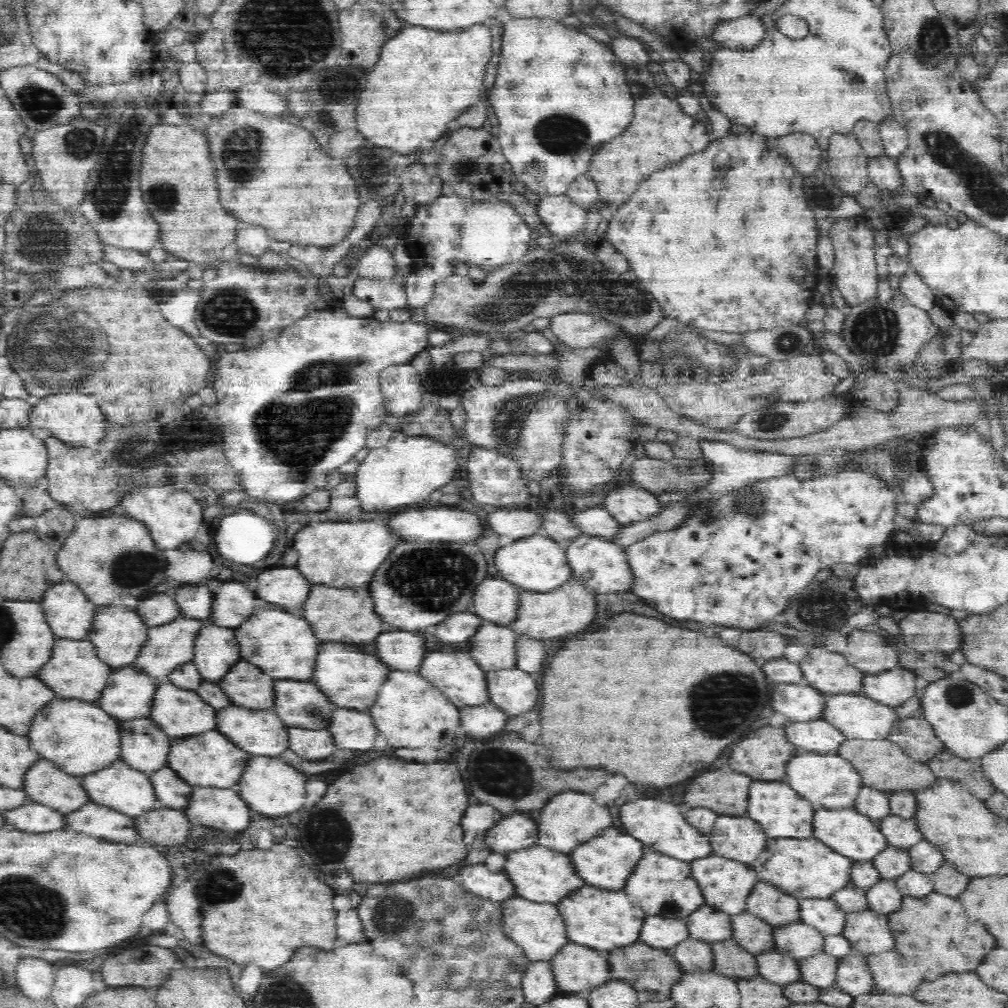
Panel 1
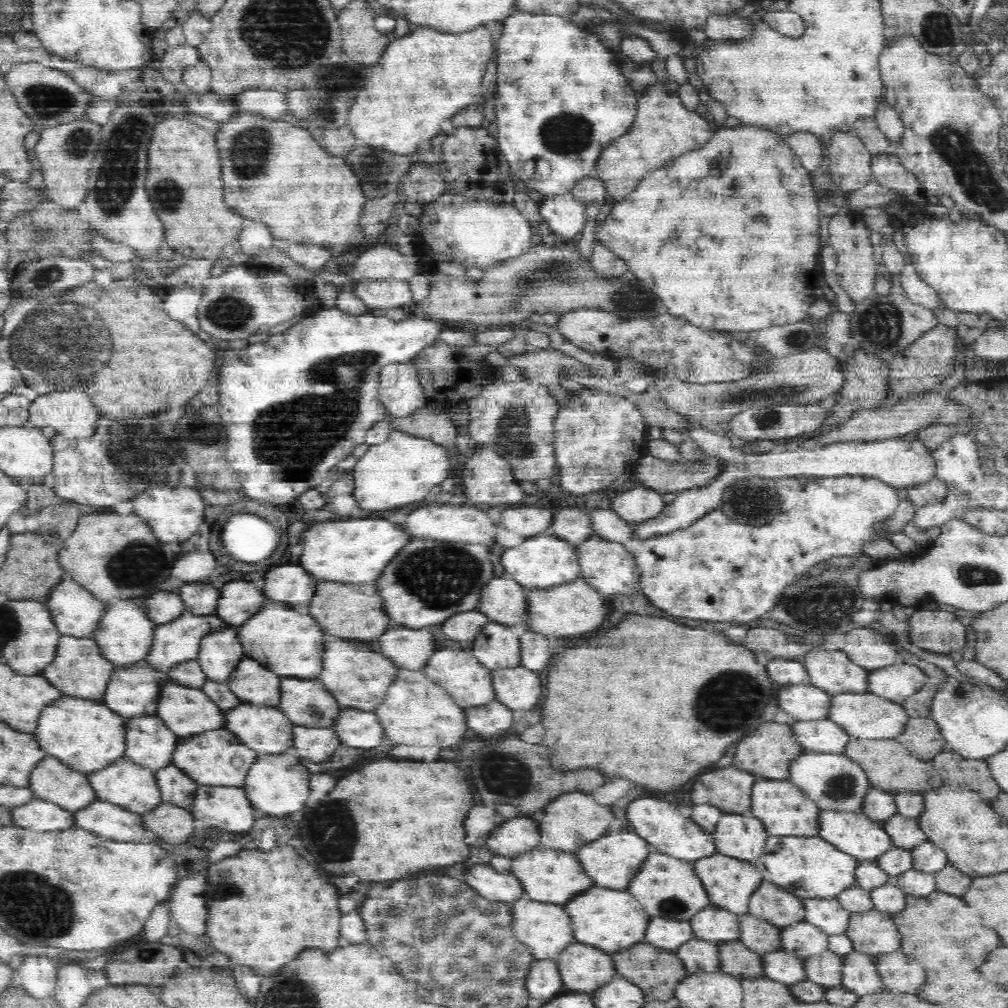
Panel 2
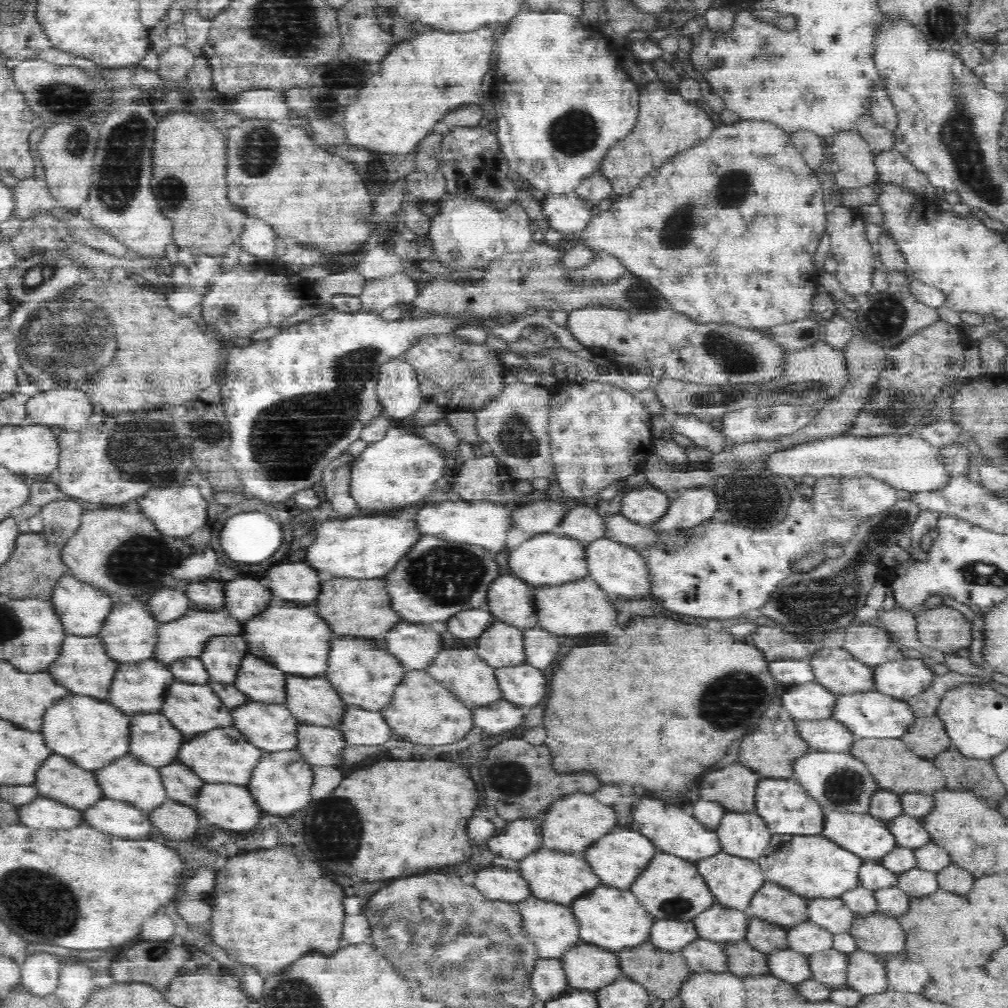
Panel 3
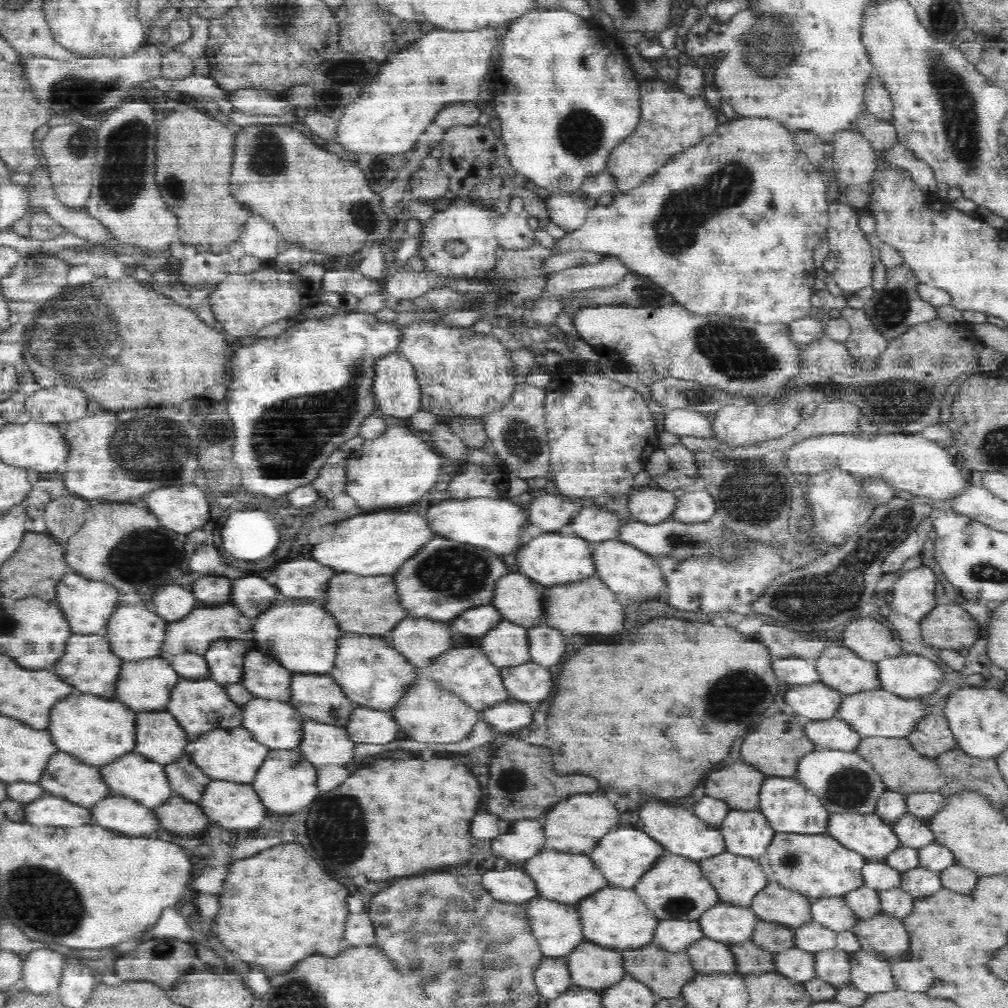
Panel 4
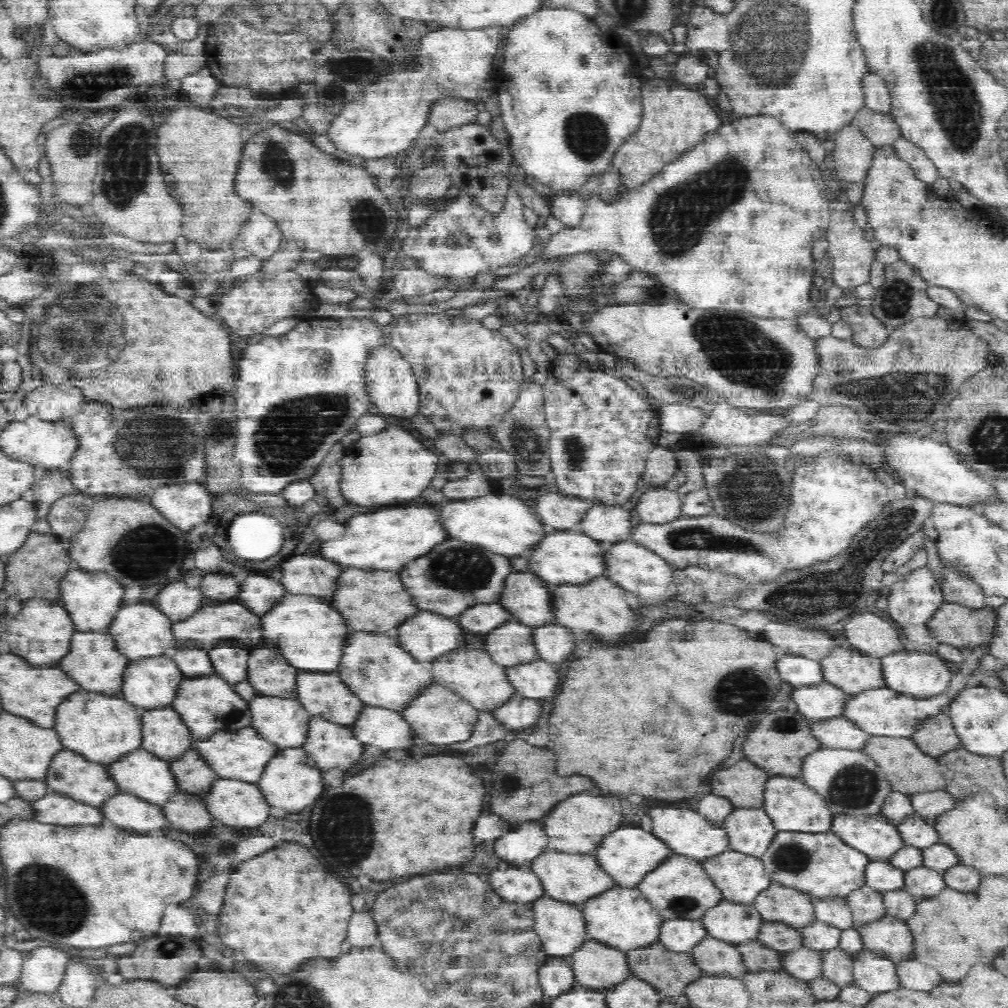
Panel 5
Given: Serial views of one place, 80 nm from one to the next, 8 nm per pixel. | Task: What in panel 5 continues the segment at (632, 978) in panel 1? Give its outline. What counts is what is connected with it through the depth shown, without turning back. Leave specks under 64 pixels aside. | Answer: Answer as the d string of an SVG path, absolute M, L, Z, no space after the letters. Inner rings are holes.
M656 942L648 947L633 949L626 952L632 976L652 982L666 996L682 996L690 983L702 978L705 973L695 963L692 953L674 952L662 943Z

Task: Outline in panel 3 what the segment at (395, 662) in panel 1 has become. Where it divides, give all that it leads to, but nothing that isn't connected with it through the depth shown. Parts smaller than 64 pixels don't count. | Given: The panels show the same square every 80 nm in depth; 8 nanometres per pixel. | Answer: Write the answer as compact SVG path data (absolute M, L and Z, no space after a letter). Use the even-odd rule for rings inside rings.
M400 621L383 635L389 651L394 653L409 671L427 669L442 649L442 632L432 630L430 622Z

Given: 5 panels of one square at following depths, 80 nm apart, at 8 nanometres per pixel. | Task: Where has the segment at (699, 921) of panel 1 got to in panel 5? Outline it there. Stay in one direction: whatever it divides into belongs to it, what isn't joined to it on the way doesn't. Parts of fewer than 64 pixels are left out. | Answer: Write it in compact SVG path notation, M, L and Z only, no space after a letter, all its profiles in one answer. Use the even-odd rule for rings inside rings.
M722 900L701 918L710 937L737 944L756 940L765 924L754 903Z

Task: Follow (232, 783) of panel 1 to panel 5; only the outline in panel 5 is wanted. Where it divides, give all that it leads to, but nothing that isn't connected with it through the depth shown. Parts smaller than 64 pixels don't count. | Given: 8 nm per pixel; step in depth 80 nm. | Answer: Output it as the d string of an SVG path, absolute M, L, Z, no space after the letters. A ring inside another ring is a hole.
M250 726L235 733L223 733L212 736L211 739L194 743L206 756L206 761L213 765L219 778L236 778L246 782L257 783L261 779L264 767L276 754L280 752L281 745L266 740L256 728Z

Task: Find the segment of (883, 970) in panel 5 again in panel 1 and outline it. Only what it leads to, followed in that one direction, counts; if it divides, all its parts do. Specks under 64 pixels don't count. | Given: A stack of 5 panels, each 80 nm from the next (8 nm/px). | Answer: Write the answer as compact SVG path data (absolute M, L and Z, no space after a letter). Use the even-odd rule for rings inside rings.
M858 952L841 957L837 972L838 979L834 986L856 997L860 994L869 995L876 992L876 988L874 988L877 986L876 978L867 960L867 955Z

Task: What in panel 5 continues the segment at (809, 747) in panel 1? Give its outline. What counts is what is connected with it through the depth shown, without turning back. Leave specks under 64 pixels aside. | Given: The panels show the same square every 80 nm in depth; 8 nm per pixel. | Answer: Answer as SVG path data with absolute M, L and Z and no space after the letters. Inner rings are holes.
M845 716L815 724L813 735L828 748L862 750L873 736Z

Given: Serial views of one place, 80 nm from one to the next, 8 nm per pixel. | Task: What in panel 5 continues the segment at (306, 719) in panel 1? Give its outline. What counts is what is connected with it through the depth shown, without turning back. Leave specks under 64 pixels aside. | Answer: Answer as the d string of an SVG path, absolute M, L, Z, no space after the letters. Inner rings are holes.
M304 671L300 672L297 680L298 699L306 708L316 716L322 716L326 720L336 724L351 726L358 722L361 712L365 710L366 702L358 697L353 689L342 680L338 671Z

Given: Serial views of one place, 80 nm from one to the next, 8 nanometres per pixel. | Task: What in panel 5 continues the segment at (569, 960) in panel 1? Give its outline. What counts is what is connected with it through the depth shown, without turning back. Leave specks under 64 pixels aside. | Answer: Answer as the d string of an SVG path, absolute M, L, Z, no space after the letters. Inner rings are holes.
M587 940L570 955L579 986L607 990L632 976L626 951Z

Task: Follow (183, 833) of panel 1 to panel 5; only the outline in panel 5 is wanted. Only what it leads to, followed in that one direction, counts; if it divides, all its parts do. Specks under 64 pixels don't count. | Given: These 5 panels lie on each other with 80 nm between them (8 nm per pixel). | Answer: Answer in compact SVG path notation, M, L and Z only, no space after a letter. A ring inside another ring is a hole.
M178 792L167 800L162 807L166 818L178 830L194 832L198 828L210 826L215 819L207 809L203 794Z

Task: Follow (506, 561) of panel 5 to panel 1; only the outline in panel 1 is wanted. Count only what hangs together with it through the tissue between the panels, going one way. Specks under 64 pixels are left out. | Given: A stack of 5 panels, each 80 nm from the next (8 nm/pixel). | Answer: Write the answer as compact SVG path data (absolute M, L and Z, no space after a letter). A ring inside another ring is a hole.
M410 540L393 550L393 554L378 568L377 574L367 586L374 590L372 595L376 600L376 609L388 622L388 630L396 628L420 631L431 624L444 622L454 612L470 610L478 584L490 578L492 575L488 573L488 562L476 542Z

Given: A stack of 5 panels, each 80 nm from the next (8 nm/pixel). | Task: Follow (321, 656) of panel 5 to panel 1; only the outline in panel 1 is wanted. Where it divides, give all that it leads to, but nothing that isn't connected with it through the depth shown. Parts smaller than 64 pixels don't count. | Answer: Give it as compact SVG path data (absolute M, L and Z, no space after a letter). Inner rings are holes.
M260 606L256 614L235 629L235 637L241 648L242 659L258 665L276 679L312 679L323 642L317 637L309 620L300 613L292 613L280 606L270 610L262 610Z

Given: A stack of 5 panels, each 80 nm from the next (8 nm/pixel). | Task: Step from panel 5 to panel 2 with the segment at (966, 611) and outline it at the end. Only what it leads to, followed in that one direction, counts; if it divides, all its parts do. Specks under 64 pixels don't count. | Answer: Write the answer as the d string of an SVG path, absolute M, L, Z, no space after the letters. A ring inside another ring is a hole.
M915 610L910 619L911 642L927 651L950 654L966 644L966 626L954 612Z

